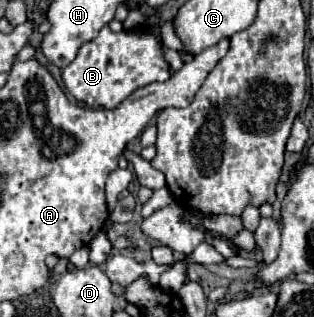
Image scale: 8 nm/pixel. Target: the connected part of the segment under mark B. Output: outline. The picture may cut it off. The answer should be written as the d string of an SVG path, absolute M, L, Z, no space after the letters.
M107 25L99 31L99 35L93 41L85 43L79 49L75 61L61 71L63 83L69 89L69 93L77 101L93 109L115 109L135 89L155 81L167 81L169 75L169 65L163 59L161 45L151 33L143 33L139 29L113 33Z

